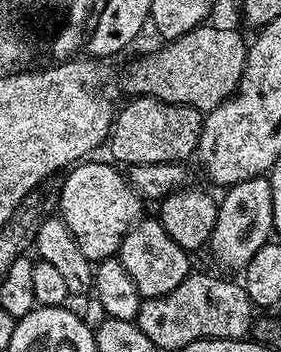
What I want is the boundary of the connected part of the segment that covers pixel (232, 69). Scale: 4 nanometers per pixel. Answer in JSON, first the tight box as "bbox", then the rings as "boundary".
{"bbox":[123,23,249,111],"boundary":[[[212,23],[163,43],[156,53],[139,57],[123,73],[123,89],[132,98],[156,97],[169,103],[188,105],[200,111],[216,109],[239,87],[249,48],[235,29],[218,29]]]}

